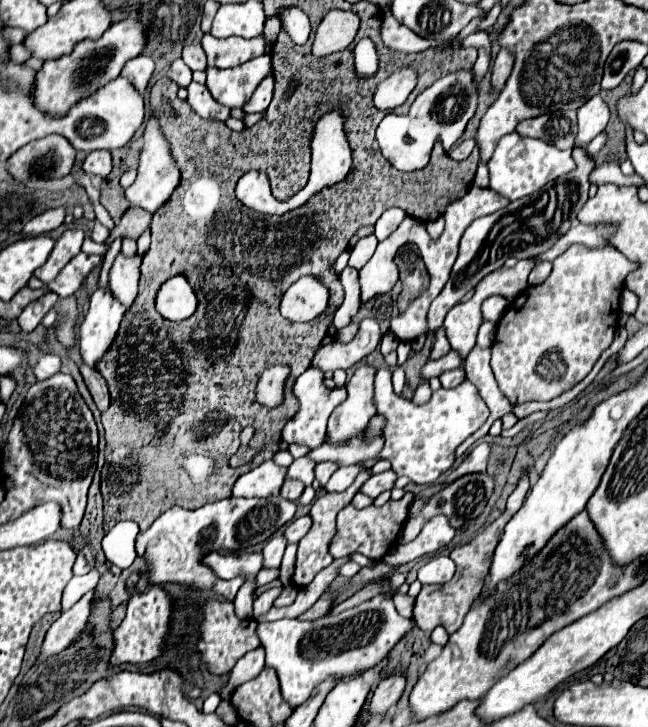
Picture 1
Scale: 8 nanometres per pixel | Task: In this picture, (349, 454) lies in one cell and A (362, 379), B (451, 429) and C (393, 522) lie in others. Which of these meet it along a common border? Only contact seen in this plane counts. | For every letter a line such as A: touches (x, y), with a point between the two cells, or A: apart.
A: touches (343, 442)
B: touches (379, 452)
C: apart

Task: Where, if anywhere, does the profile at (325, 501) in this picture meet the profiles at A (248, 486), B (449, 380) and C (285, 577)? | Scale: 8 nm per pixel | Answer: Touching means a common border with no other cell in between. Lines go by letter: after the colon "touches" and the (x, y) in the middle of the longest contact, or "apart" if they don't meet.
A: apart
B: apart
C: touches (294, 563)

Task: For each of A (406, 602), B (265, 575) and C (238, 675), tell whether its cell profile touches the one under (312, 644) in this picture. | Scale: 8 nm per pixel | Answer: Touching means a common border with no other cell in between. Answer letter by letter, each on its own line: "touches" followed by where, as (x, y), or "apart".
A: touches (398, 611)
B: apart
C: touches (265, 653)

